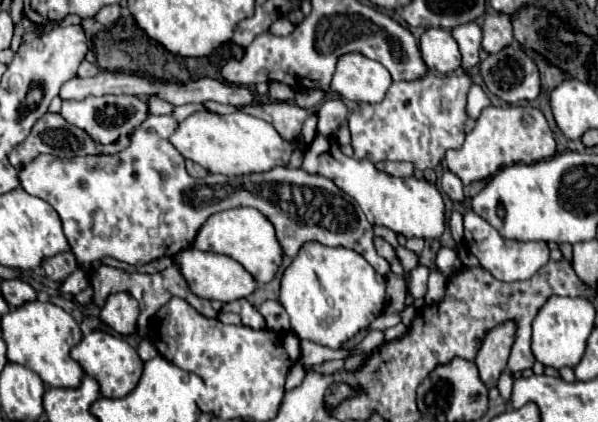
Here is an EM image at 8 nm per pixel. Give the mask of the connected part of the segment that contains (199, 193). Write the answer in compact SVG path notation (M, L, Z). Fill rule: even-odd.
M149 115L143 125L131 135L131 145L117 155L85 155L73 159L59 159L53 155L37 155L33 161L21 165L19 185L43 201L47 201L61 217L65 237L77 257L79 267L85 273L93 273L103 257L113 257L129 265L145 265L163 255L173 257L179 251L191 247L193 235L213 213L233 209L233 207L253 207L263 213L275 227L277 241L285 255L295 257L305 241L319 241L329 247L347 247L361 253L377 273L387 275L391 265L375 253L371 247L373 225L365 219L361 207L345 195L331 179L321 175L311 175L303 169L275 167L267 173L251 173L239 177L209 175L205 179L193 179L185 171L183 155L171 145L169 137L175 133L179 123L171 115Z

